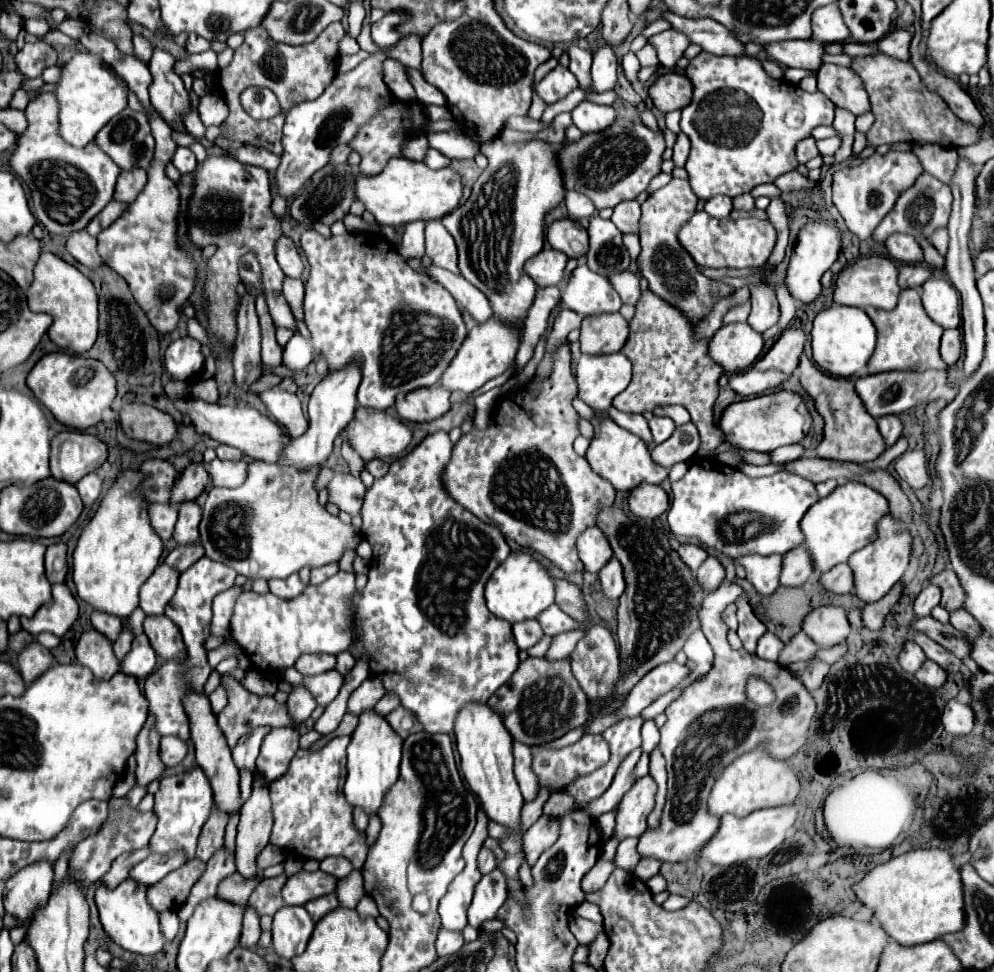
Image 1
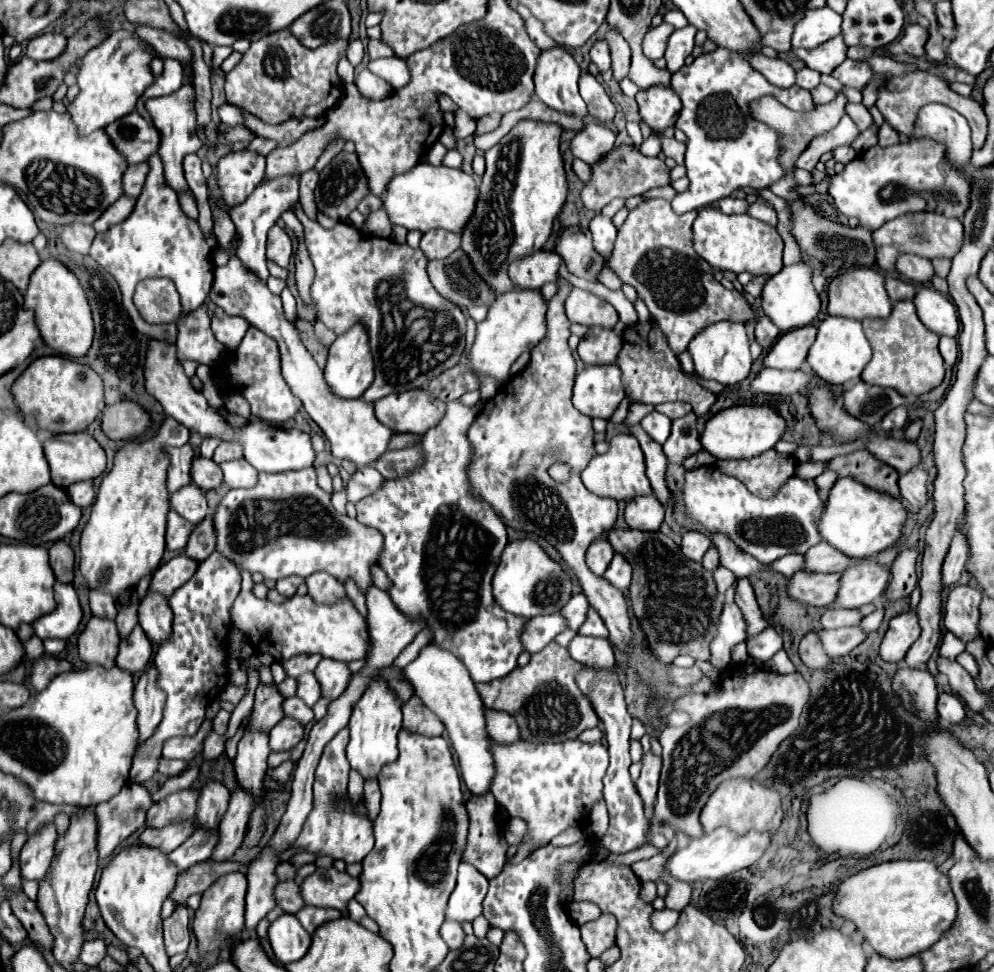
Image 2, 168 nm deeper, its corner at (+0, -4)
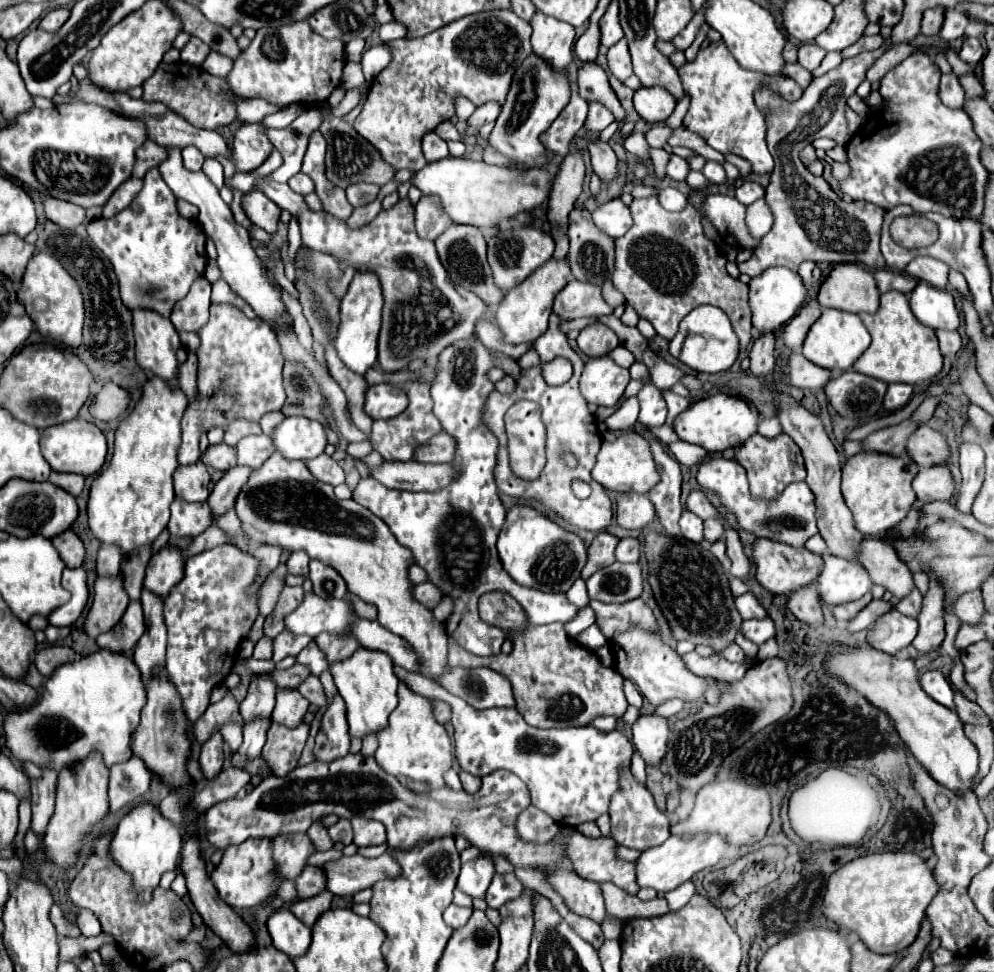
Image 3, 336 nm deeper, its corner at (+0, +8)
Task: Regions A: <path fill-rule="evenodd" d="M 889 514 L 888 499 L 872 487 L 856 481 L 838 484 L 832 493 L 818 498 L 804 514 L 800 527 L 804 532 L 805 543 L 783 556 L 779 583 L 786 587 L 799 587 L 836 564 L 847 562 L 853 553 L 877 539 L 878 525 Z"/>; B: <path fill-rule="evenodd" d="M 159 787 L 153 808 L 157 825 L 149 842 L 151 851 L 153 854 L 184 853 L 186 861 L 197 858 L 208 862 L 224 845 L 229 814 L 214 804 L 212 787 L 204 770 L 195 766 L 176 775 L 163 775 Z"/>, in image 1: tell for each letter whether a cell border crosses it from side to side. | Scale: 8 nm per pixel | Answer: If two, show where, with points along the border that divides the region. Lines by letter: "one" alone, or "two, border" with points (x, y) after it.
A: two, border (803, 543), (811, 556), (816, 575)
B: two, border (214, 804), (197, 838), (194, 852), (195, 857)

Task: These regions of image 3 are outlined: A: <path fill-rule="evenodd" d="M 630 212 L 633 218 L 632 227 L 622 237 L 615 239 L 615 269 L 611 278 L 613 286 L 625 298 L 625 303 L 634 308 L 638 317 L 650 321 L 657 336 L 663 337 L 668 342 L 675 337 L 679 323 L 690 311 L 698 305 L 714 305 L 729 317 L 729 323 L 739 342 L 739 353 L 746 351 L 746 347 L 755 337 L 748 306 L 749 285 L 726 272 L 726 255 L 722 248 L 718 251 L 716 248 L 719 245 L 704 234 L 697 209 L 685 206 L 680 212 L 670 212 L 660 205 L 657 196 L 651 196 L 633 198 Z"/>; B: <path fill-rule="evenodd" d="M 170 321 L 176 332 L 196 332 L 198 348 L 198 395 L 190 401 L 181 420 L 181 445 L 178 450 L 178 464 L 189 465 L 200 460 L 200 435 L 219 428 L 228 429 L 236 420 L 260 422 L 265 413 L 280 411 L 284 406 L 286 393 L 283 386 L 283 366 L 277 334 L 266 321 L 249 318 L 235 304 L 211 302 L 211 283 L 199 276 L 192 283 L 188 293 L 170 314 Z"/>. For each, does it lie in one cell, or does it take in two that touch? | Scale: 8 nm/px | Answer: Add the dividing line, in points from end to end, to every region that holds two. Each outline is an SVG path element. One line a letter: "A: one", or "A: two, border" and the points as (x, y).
A: one
B: two, border (211, 302), (208, 308), (207, 321), (194, 331)

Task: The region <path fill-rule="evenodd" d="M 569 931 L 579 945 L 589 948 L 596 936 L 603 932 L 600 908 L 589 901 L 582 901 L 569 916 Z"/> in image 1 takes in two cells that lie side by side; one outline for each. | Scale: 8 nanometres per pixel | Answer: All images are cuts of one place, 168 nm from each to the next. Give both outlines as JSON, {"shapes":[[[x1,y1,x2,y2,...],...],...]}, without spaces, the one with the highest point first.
{"shapes":[[[582,901,577,907,575,907,575,913,583,919,589,919,593,923,603,924,603,917,600,908,589,901]],[[573,911,569,916,569,931,574,935,579,945,589,948,589,944,592,944,593,940,596,940,596,936,603,932,603,924,583,919]]]}

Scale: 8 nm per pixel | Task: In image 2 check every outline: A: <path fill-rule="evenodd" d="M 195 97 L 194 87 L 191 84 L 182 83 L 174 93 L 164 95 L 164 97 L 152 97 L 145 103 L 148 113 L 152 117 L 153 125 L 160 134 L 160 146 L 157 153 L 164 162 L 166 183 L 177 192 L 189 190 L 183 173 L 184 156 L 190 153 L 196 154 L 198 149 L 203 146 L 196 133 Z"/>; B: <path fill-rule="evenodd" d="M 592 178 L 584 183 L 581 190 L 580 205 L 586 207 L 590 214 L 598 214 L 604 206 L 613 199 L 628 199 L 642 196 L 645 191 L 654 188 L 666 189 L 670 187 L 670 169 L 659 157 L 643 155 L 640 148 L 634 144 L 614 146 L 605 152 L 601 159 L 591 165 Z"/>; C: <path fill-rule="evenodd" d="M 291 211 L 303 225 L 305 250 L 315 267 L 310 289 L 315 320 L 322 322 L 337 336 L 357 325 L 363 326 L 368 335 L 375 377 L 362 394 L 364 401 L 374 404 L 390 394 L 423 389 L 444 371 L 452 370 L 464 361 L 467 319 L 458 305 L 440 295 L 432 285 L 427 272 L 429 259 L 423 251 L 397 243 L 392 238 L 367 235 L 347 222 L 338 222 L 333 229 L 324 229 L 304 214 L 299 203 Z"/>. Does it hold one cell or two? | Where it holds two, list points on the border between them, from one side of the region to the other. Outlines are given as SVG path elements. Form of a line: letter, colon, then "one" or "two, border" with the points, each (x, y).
A: one
B: one
C: one

